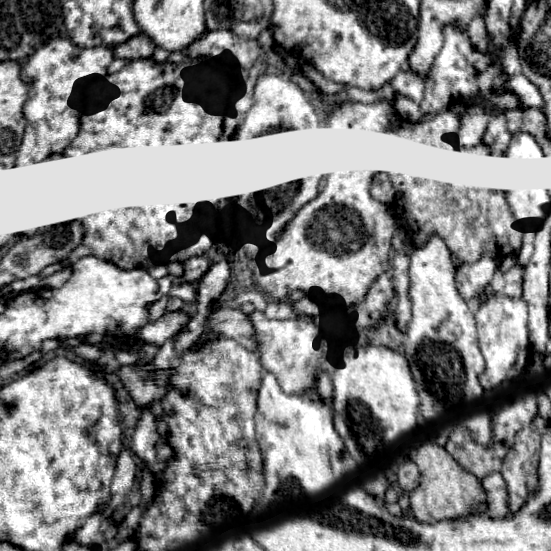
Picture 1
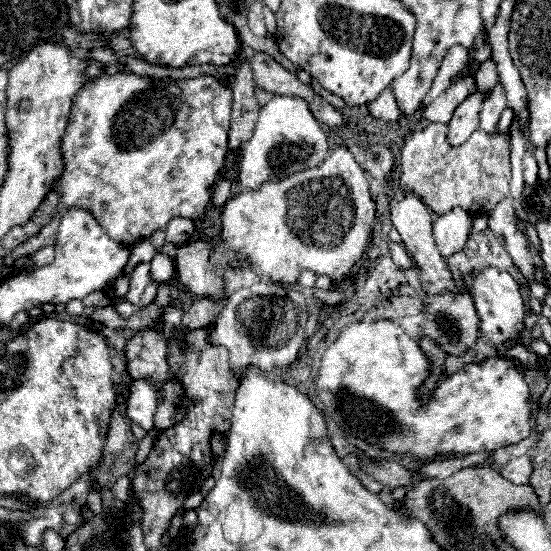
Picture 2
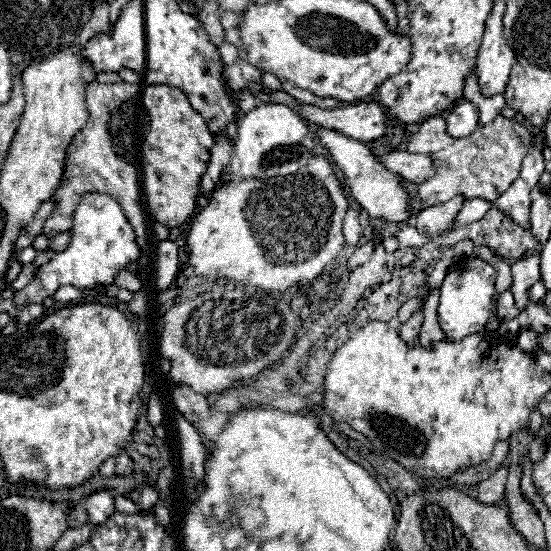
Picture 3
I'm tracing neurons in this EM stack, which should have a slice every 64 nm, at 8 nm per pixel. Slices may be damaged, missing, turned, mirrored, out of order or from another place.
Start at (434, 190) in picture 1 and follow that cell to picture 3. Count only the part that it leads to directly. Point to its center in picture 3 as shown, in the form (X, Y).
(484, 165)

